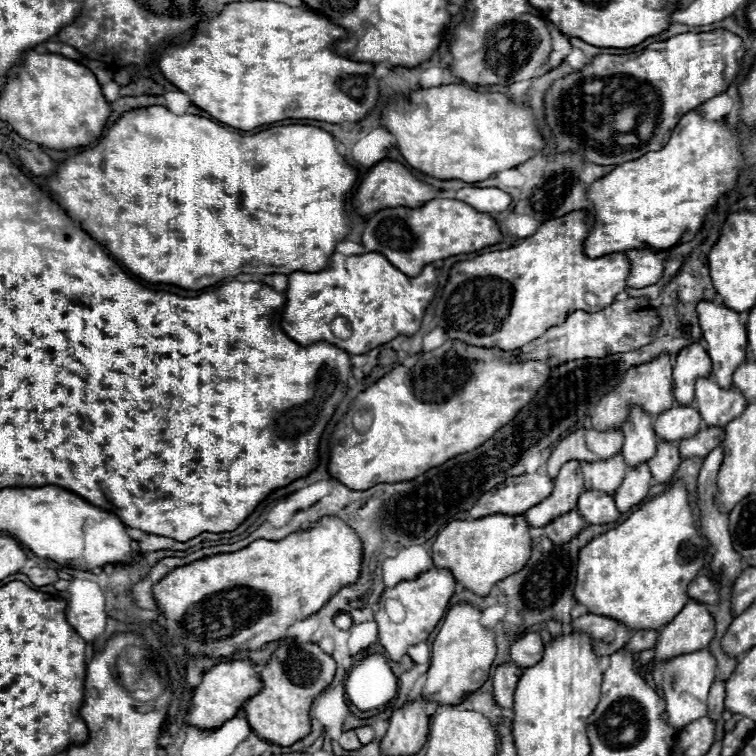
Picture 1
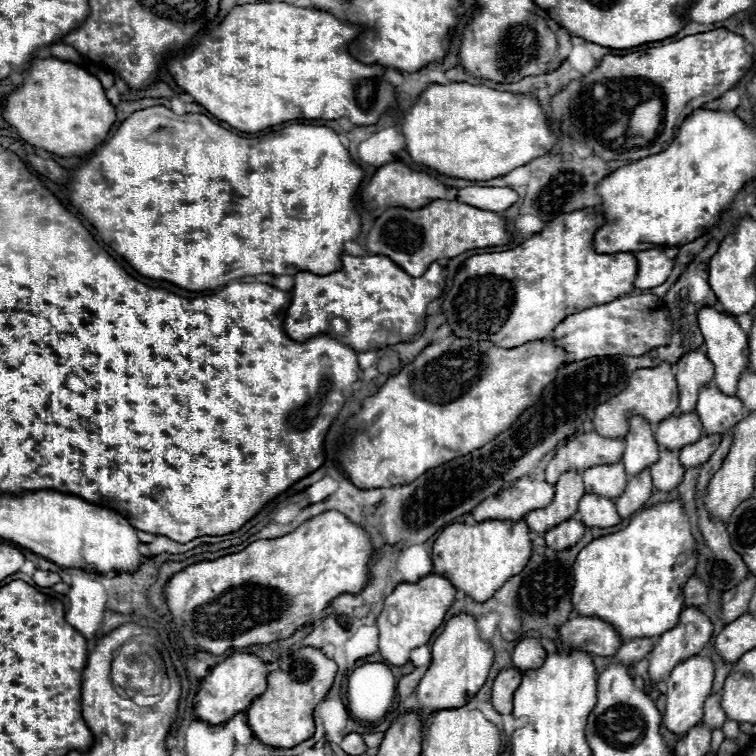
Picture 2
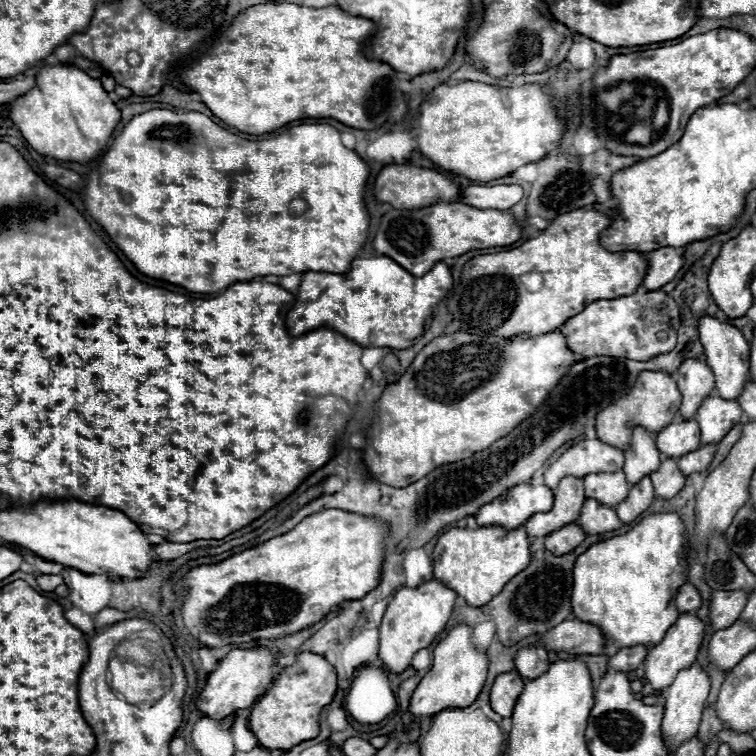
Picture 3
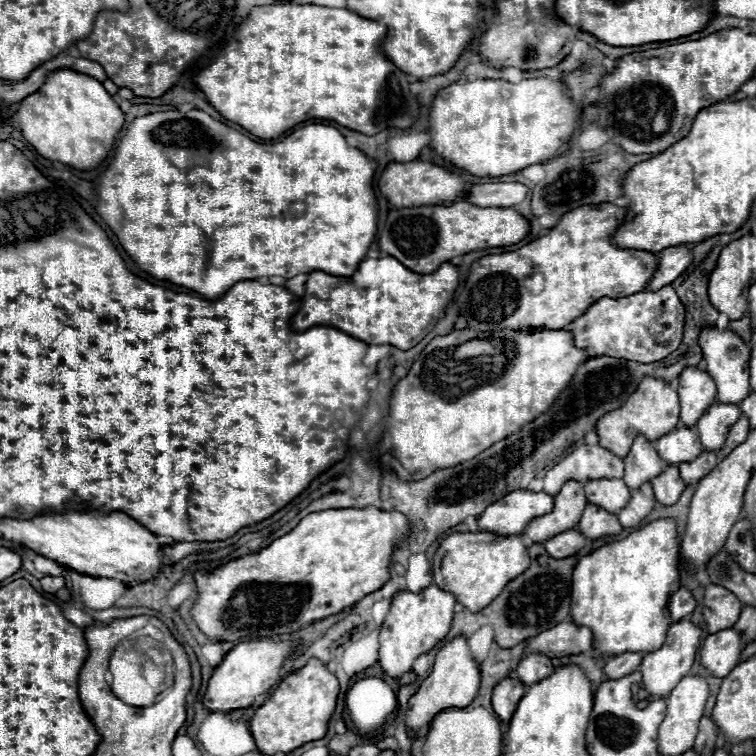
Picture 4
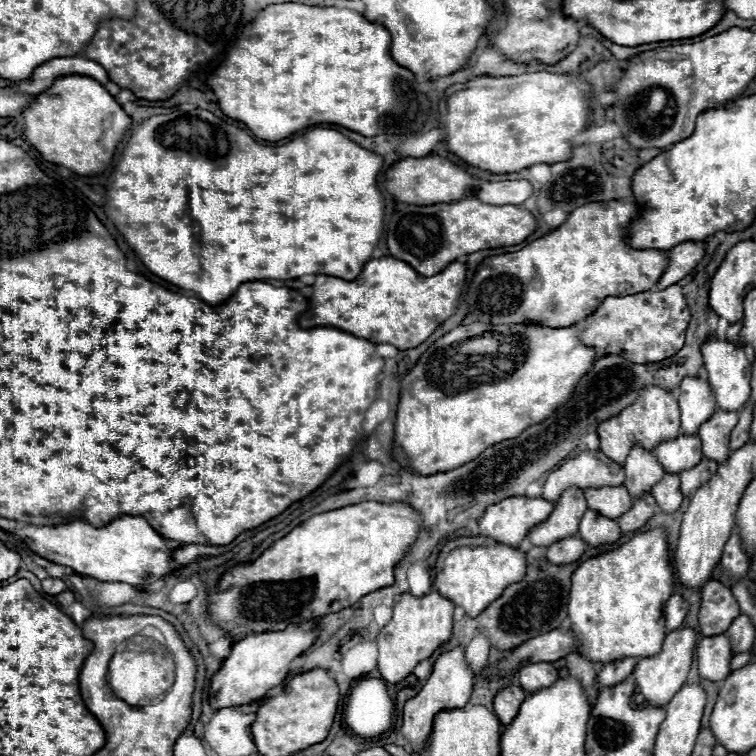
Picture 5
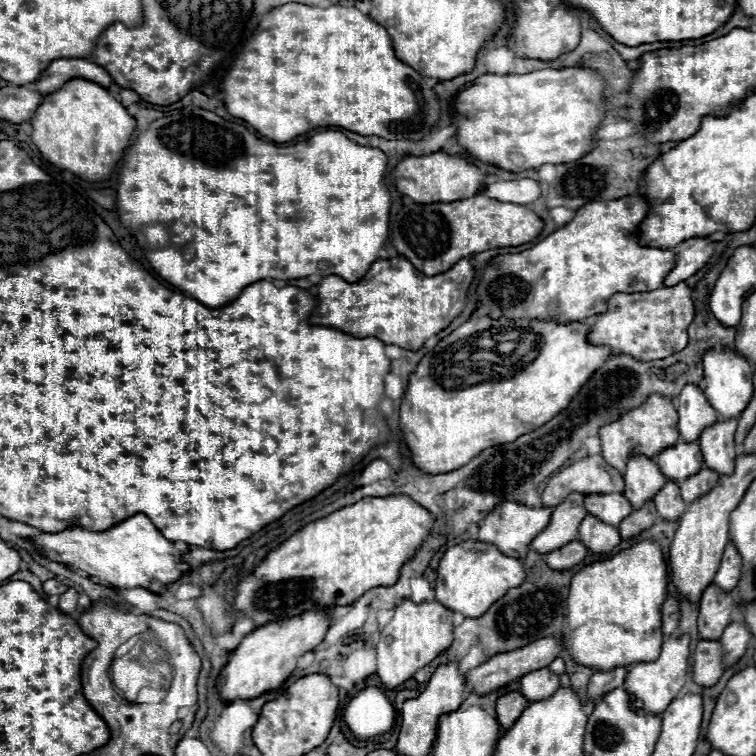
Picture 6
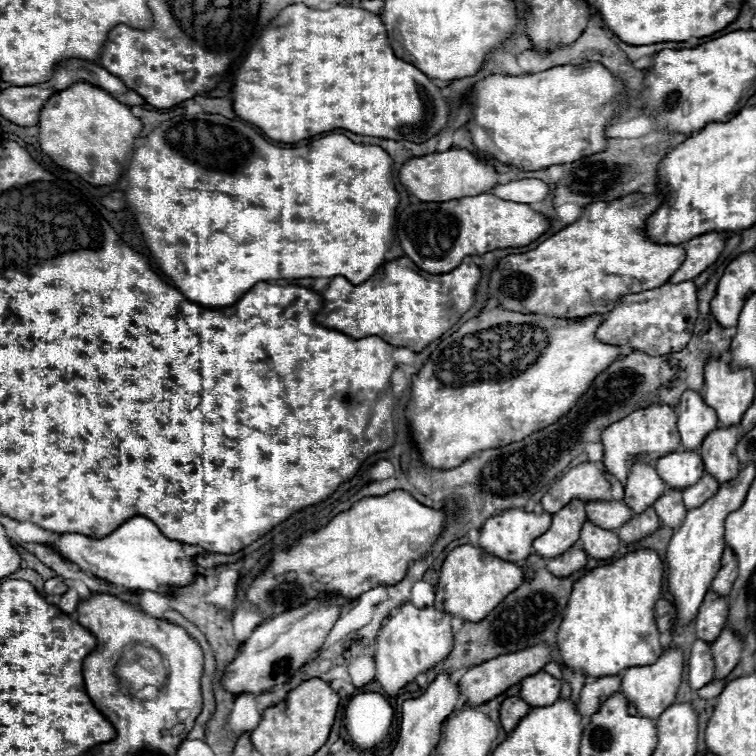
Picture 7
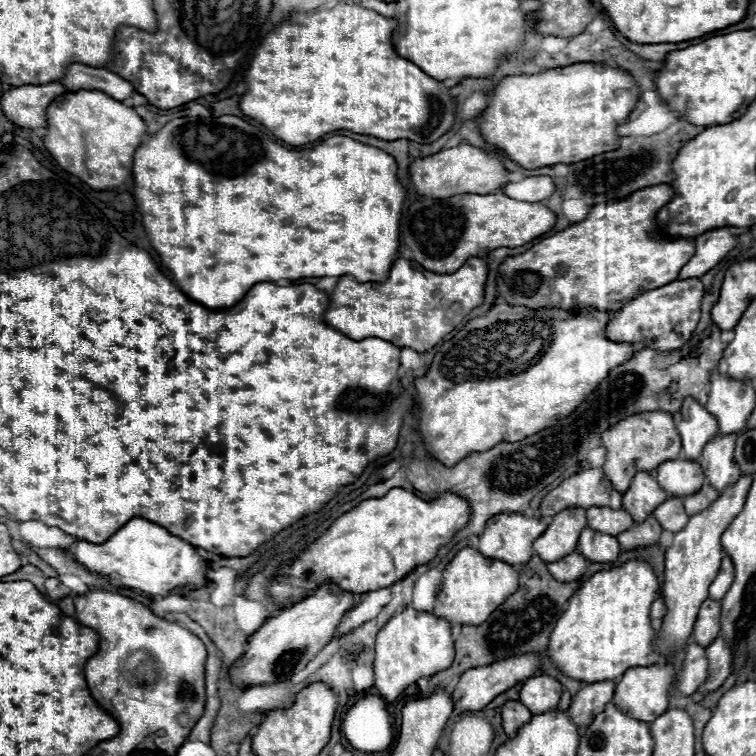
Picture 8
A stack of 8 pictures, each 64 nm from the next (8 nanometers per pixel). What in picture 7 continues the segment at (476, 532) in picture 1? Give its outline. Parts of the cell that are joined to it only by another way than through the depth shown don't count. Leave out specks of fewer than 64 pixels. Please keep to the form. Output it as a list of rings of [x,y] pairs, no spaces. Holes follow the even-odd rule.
[[[464,544],[454,548],[442,564],[434,606],[464,622],[480,622],[492,612],[492,608],[496,608],[496,604],[500,604],[500,600],[504,600],[504,596],[508,596],[508,592],[514,592],[520,586],[520,580],[522,570],[514,562],[500,560],[476,546]]]

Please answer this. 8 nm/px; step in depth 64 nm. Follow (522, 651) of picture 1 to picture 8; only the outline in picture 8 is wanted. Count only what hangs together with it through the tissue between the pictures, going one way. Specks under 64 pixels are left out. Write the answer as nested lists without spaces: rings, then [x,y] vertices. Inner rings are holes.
[[[546,674],[526,680],[520,690],[520,702],[532,714],[544,714],[554,710],[560,702],[560,696],[562,696],[562,684]]]

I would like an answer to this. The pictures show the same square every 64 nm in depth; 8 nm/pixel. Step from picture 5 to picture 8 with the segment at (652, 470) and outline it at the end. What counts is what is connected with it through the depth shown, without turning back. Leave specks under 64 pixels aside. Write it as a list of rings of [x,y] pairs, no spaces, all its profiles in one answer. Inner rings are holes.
[[[638,472],[622,498],[622,508],[632,514],[634,522],[644,522],[664,500],[668,494],[656,484],[656,478],[650,472]]]

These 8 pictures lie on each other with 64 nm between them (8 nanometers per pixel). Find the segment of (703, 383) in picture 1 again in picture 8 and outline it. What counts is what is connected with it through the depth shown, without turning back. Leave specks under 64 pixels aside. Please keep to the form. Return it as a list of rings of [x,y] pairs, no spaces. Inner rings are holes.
[[[736,434],[718,436],[706,444],[702,456],[698,458],[706,482],[712,488],[716,488],[718,494],[722,494],[726,488],[736,484],[738,478],[742,476],[738,464],[734,462],[734,442],[736,442]]]

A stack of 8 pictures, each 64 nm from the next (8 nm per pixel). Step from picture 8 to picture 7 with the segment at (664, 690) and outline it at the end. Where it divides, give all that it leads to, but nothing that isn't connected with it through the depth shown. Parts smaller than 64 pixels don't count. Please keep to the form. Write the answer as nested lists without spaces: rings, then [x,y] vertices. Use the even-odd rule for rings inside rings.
[[[666,648],[664,654],[650,666],[634,666],[628,668],[622,674],[622,684],[620,684],[620,692],[624,694],[624,698],[628,700],[628,704],[632,704],[638,712],[638,716],[644,716],[648,720],[654,720],[656,716],[660,716],[660,712],[664,712],[664,708],[674,704],[676,698],[676,690],[682,682],[682,652],[678,648]]]

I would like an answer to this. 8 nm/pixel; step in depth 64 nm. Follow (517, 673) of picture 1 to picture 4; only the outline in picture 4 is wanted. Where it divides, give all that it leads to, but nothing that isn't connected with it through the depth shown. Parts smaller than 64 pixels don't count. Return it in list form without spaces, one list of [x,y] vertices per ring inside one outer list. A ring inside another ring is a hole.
[[[506,678],[494,688],[492,706],[502,722],[510,722],[512,714],[516,712],[518,702],[522,700],[524,694],[526,694],[526,688],[524,688],[524,684],[520,684],[518,678]]]

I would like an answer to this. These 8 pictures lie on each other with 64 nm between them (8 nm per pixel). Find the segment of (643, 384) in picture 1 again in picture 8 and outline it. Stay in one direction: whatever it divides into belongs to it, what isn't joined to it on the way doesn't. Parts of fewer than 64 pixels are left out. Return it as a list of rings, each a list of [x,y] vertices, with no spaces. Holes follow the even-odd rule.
[[[644,412],[630,416],[628,420],[622,420],[602,436],[602,444],[608,450],[604,474],[612,482],[612,486],[624,494],[630,488],[632,476],[638,472],[652,472],[666,460],[678,460],[680,458],[680,434],[676,432],[674,418],[668,412]]]

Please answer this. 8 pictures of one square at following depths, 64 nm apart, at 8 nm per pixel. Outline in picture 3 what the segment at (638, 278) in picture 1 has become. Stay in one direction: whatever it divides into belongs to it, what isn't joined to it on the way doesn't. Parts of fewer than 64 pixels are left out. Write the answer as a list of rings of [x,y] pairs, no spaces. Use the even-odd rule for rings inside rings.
[[[660,248],[646,254],[650,266],[642,280],[642,288],[662,288],[684,266],[684,248]]]

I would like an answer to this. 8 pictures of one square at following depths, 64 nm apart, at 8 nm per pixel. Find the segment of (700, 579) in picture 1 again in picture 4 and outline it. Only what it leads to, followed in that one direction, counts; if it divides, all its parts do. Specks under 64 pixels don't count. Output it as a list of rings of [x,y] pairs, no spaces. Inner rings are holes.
[[[680,588],[668,602],[668,608],[670,608],[670,616],[672,616],[672,622],[680,622],[682,618],[690,616],[692,610],[696,608],[696,600],[692,598],[692,594],[686,590],[686,588]]]

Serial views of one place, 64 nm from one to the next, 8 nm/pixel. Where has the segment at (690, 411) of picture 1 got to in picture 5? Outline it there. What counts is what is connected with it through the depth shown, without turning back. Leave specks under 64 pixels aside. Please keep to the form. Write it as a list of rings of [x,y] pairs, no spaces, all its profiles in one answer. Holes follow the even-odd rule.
[[[678,436],[670,442],[662,442],[654,448],[656,460],[670,474],[682,474],[694,468],[702,460],[702,448],[698,436]]]

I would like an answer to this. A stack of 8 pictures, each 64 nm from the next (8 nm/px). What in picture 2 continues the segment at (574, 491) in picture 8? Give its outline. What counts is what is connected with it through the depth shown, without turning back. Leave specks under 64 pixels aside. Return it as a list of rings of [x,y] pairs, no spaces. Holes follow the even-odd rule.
[[[578,434],[570,438],[566,446],[562,446],[556,456],[546,466],[546,482],[556,484],[556,480],[570,470],[584,472],[592,466],[606,466],[616,464],[622,460],[624,442],[622,440],[608,440],[592,434]]]

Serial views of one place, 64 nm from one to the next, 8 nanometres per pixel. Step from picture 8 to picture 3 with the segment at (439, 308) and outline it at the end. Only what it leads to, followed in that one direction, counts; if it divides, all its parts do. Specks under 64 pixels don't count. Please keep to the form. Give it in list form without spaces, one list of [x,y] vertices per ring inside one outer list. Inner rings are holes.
[[[388,256],[378,258],[356,258],[352,262],[352,270],[348,274],[328,274],[328,272],[306,272],[302,276],[300,292],[296,296],[294,308],[288,312],[286,328],[292,336],[302,336],[306,332],[312,332],[314,328],[332,328],[346,338],[358,342],[364,348],[372,346],[390,346],[390,348],[410,348],[414,346],[414,340],[424,334],[424,328],[432,320],[432,308],[438,306],[446,294],[450,292],[454,284],[450,266],[444,262],[438,262],[428,274],[424,276],[412,276],[408,270],[404,270],[398,262],[394,262]]]

